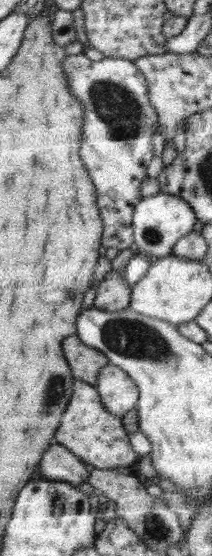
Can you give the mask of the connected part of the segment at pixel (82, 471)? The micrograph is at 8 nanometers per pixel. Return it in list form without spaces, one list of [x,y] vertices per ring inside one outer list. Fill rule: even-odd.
[[[52,445],[48,457],[43,457],[41,460],[41,473],[38,476],[46,480],[80,485],[89,479],[85,465],[85,462],[72,455],[68,449],[60,445]]]

